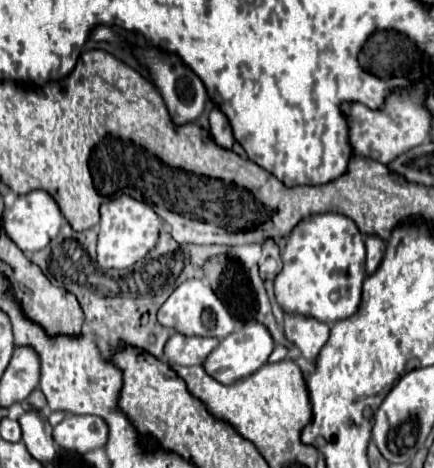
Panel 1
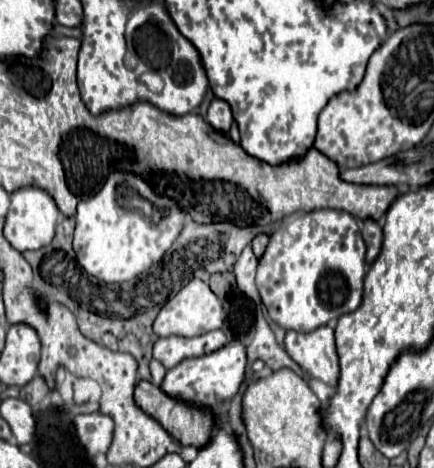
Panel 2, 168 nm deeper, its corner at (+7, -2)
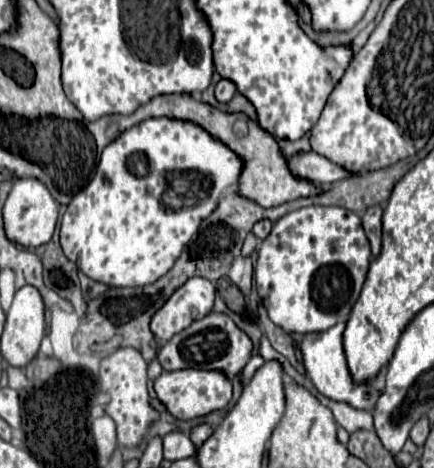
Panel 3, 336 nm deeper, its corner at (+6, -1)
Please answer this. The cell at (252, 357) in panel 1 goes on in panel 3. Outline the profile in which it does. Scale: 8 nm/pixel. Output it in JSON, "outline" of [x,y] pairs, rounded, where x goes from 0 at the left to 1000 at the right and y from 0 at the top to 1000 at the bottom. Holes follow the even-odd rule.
{"outline":[[[417,788],[417,793],[376,793],[357,810],[362,853],[385,870],[385,878],[408,895],[445,895],[486,882],[491,874],[518,874],[532,857],[532,814],[509,801],[509,793],[454,793],[454,788]]]}

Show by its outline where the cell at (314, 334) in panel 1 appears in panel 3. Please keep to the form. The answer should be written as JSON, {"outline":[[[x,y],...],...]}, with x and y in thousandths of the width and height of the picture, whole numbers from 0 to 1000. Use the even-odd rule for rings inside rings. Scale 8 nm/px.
{"outline":[[[776,690],[776,694],[758,699],[753,707],[703,716],[703,724],[694,733],[698,780],[703,780],[707,801],[717,806],[721,823],[730,827],[730,835],[740,844],[749,844],[767,857],[781,857],[781,861],[800,861],[818,874],[841,874],[841,878],[859,882],[869,853],[882,840],[887,810],[882,806],[855,806],[841,818],[818,818],[809,810],[809,797],[804,797],[804,784],[800,784],[800,763],[795,763],[795,750],[790,750],[790,703],[795,703],[795,694]]]}

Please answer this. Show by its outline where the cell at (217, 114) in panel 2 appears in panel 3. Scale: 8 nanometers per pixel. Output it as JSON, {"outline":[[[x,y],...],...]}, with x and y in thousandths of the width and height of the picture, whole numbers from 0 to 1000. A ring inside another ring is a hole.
{"outline":[[[509,169],[509,173],[500,177],[500,186],[495,186],[495,207],[500,207],[500,216],[528,220],[532,207],[541,203],[541,194],[546,194],[546,186],[541,186],[537,173],[528,173],[528,169]]]}

